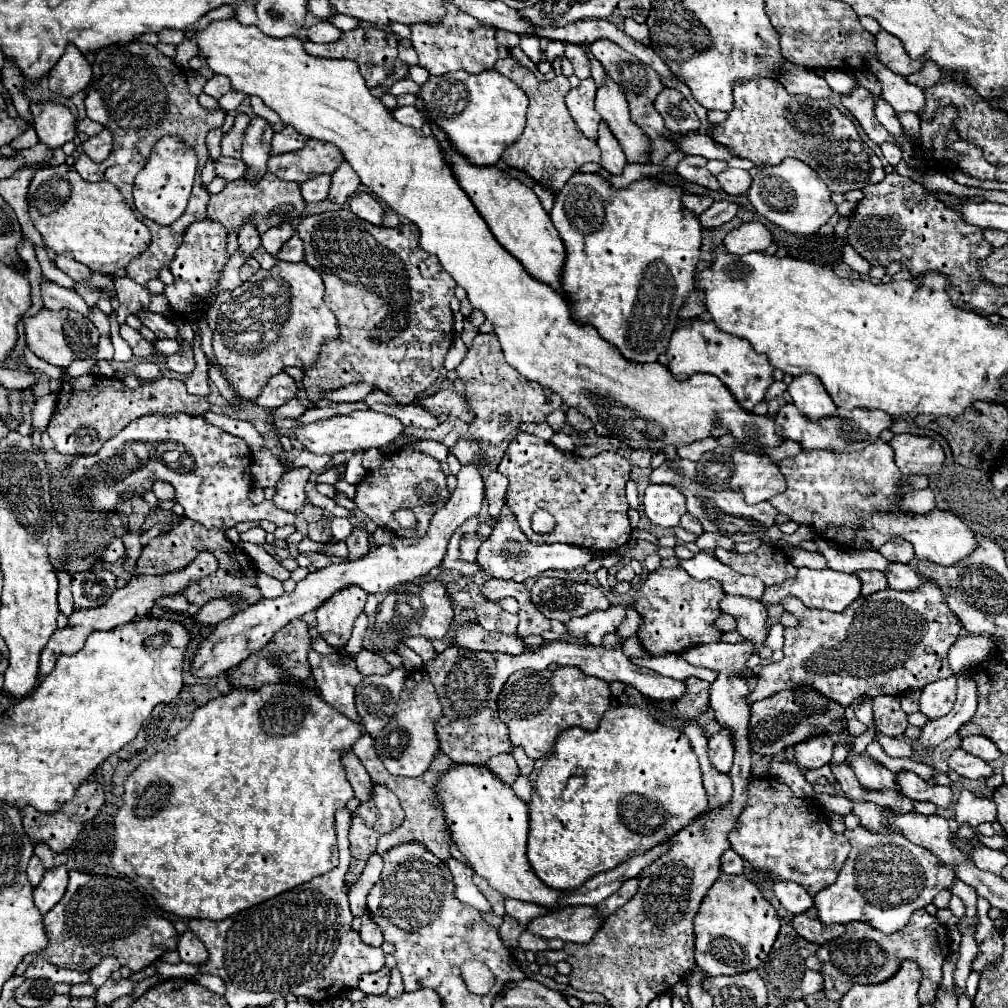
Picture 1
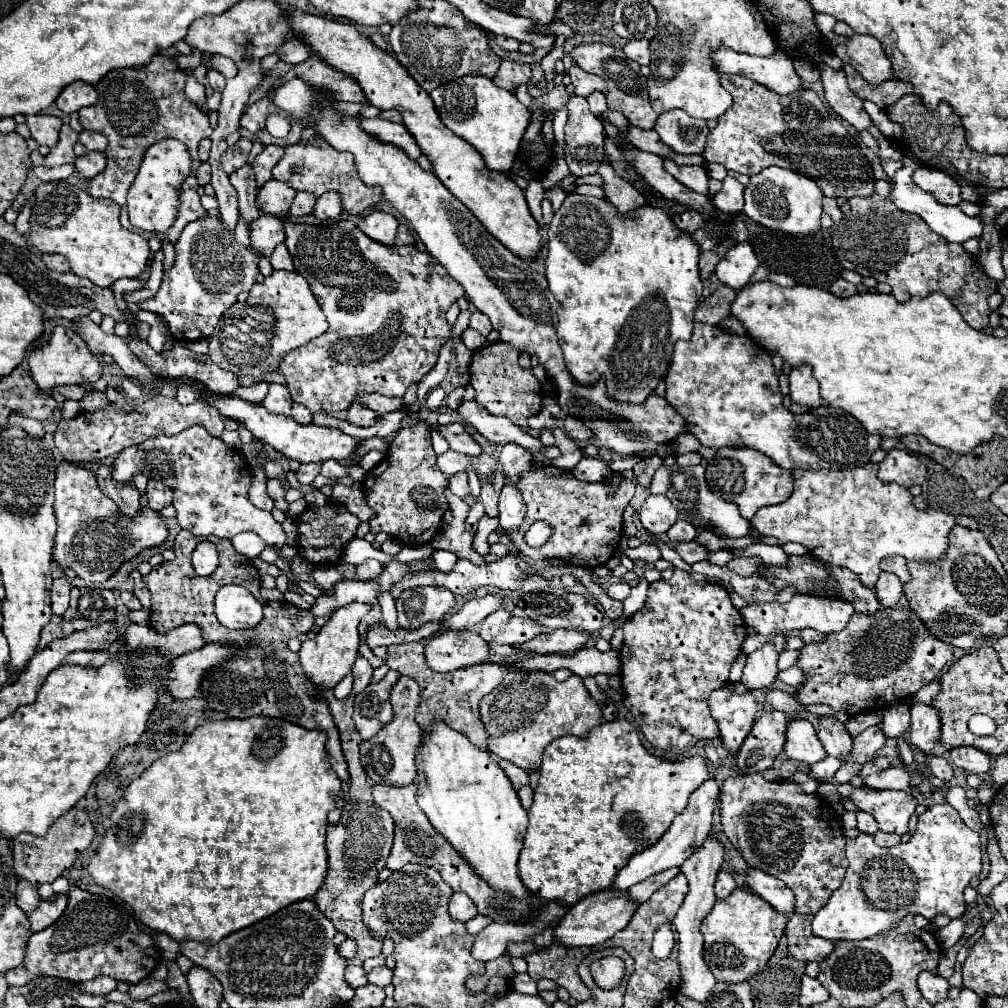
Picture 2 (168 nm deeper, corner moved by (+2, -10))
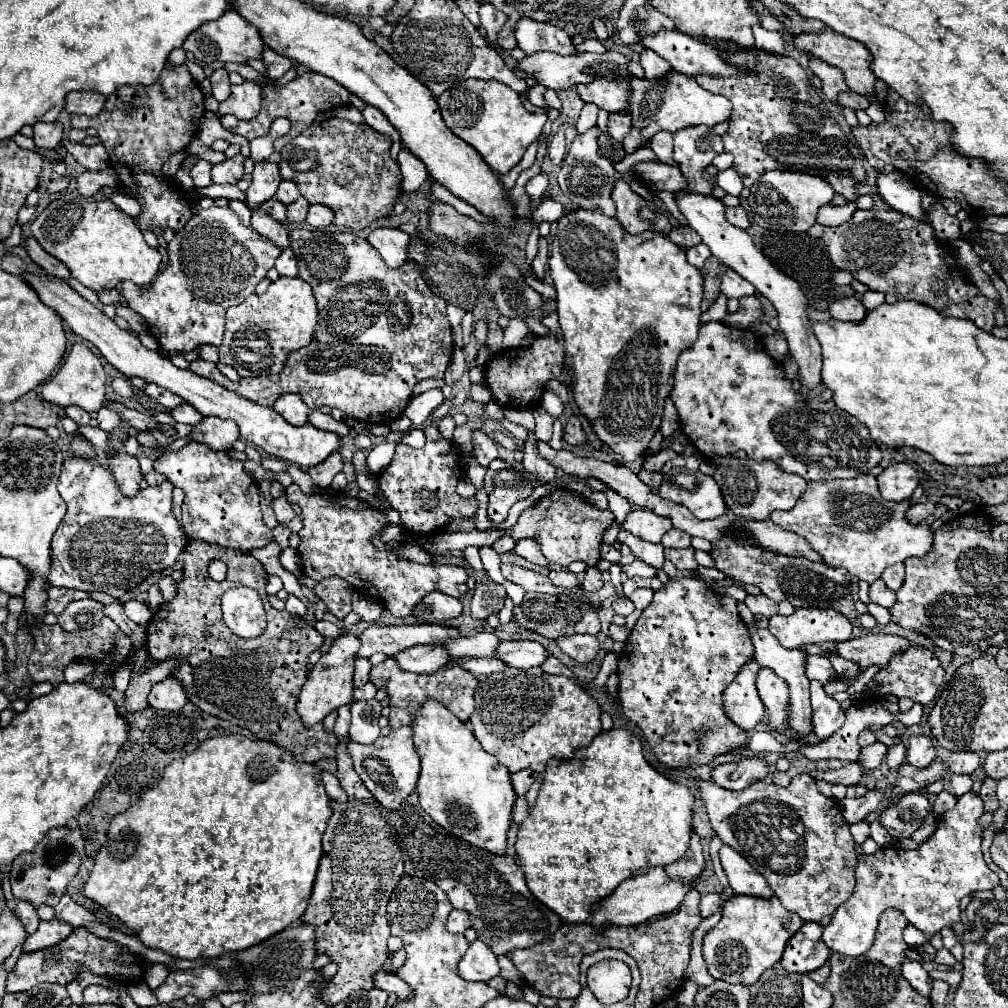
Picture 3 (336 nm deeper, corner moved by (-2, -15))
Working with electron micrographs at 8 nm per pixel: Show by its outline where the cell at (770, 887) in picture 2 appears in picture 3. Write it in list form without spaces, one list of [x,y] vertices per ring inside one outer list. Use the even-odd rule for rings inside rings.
[[[722,845],[720,849],[720,861],[724,867],[724,873],[728,875],[730,887],[736,895],[750,895],[750,897],[762,897],[762,899],[772,899],[774,891],[766,883],[758,871],[742,855],[738,855],[734,849]]]

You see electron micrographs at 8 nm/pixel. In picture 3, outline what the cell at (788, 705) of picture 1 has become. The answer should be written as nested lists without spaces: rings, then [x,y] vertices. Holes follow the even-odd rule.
[[[744,757],[734,763],[718,765],[712,771],[712,781],[724,789],[744,789],[770,773],[770,763],[764,757]]]

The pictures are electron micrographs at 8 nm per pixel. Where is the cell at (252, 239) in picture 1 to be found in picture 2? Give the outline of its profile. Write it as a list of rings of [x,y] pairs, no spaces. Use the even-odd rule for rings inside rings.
[[[242,166],[230,176],[230,184],[238,192],[238,202],[240,202],[240,214],[246,218],[246,224],[250,224],[254,218],[260,216],[260,210],[256,206],[256,180],[254,180],[254,170],[252,166]]]

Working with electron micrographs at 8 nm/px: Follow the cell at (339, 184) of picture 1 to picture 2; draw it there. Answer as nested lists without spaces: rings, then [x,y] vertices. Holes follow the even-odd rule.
[[[326,192],[320,198],[316,198],[314,204],[314,212],[316,218],[320,220],[330,220],[330,218],[338,218],[342,214],[342,206],[340,206],[340,194],[336,192]]]

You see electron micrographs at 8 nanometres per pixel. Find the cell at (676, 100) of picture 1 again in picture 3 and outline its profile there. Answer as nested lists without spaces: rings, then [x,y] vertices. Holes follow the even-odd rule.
[[[694,125],[694,127],[684,127],[674,133],[674,161],[680,165],[682,173],[688,179],[688,189],[692,193],[712,193],[712,185],[704,181],[702,169],[712,163],[712,159],[722,153],[722,139],[716,135],[710,127],[706,125]]]

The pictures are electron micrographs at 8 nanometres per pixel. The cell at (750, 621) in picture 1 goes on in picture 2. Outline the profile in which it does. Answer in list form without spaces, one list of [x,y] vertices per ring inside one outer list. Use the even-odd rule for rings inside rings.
[[[764,644],[760,650],[748,656],[740,682],[748,690],[770,690],[778,672],[778,652],[774,644]]]

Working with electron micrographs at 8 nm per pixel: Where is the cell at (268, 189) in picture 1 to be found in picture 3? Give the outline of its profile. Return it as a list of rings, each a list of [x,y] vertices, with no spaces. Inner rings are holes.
[[[282,181],[282,183],[280,183],[280,187],[278,187],[278,191],[276,191],[276,199],[278,199],[278,201],[282,201],[284,205],[290,205],[290,203],[294,203],[298,197],[300,197],[300,191],[298,191],[298,187],[296,187],[294,181]]]

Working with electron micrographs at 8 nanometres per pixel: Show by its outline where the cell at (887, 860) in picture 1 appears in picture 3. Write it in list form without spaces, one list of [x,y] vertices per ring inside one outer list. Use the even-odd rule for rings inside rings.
[[[964,793],[958,797],[958,803],[954,809],[946,811],[942,819],[938,821],[938,829],[932,833],[932,837],[920,845],[914,851],[906,851],[900,847],[882,847],[872,855],[858,855],[856,865],[856,889],[848,897],[848,901],[842,903],[842,907],[836,909],[832,921],[824,927],[822,941],[828,945],[828,949],[858,957],[874,943],[874,933],[878,927],[878,919],[886,909],[898,909],[904,913],[904,917],[914,925],[916,929],[924,931],[926,937],[932,937],[946,925],[956,925],[960,919],[960,899],[970,895],[972,891],[982,889],[994,889],[998,885],[998,875],[990,871],[990,867],[982,859],[980,841],[982,841],[982,827],[978,825],[978,817],[984,813],[982,799],[976,793]]]

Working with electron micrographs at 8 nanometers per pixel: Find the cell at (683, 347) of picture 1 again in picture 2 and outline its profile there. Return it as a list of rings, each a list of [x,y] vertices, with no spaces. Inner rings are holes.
[[[694,324],[690,340],[678,340],[674,346],[670,370],[664,378],[666,382],[666,400],[686,418],[688,432],[692,432],[702,446],[722,448],[754,448],[768,456],[776,466],[784,470],[802,468],[802,470],[820,470],[820,468],[858,468],[870,462],[870,456],[880,448],[880,436],[868,434],[864,426],[848,412],[832,406],[820,406],[818,410],[808,410],[794,414],[782,404],[782,392],[778,386],[778,376],[772,366],[772,358],[760,346],[750,342],[750,336],[736,336],[722,332],[718,326]]]

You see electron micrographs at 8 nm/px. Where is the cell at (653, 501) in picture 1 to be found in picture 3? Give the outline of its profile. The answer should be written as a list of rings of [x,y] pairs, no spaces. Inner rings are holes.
[[[636,509],[632,511],[628,517],[626,517],[626,523],[624,527],[644,539],[644,541],[650,541],[650,543],[660,543],[660,539],[664,537],[666,531],[672,529],[672,521],[668,517],[662,517],[662,515],[656,515],[654,511],[646,511],[646,509]]]

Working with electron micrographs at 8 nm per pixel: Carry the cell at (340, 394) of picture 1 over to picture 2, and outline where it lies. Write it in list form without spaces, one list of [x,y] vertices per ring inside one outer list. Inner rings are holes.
[[[364,394],[364,396],[358,398],[358,402],[364,404],[364,406],[370,406],[378,414],[394,412],[404,404],[402,398],[386,398],[386,396],[380,396],[380,394]]]

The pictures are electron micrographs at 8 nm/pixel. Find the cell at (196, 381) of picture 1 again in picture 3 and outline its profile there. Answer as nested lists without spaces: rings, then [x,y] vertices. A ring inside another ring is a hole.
[[[182,403],[180,407],[174,407],[170,411],[170,415],[178,421],[178,423],[186,423],[186,425],[194,425],[202,419],[202,415],[190,405],[190,403]]]

